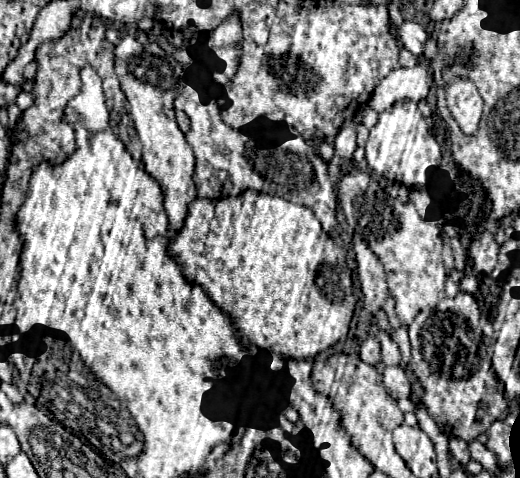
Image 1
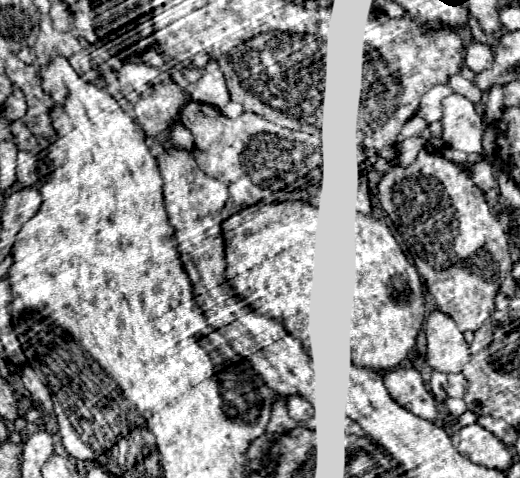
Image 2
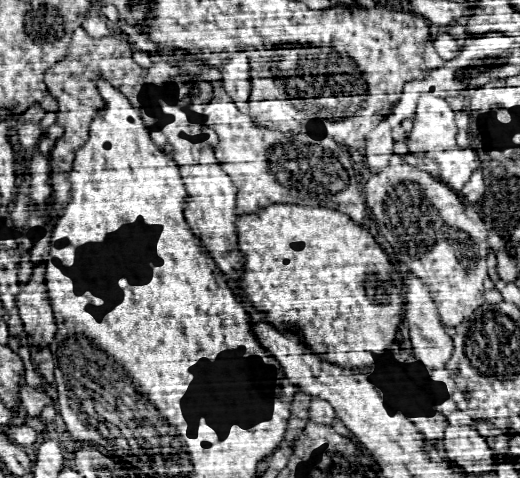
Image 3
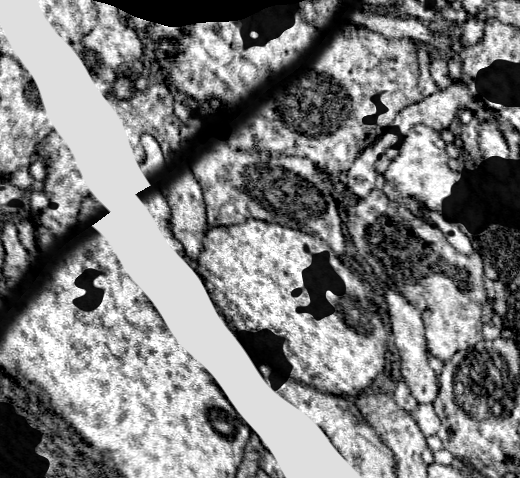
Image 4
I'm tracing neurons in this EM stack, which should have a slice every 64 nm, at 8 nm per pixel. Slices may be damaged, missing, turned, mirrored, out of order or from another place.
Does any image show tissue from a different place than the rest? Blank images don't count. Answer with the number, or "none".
none

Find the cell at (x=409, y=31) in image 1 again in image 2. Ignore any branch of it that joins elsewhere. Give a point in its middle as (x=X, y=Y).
(x=479, y=56)

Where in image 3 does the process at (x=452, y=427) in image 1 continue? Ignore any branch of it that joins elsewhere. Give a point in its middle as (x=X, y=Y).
(x=501, y=379)

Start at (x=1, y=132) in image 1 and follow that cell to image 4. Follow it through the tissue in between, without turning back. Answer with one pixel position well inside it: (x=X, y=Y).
(x=19, y=262)

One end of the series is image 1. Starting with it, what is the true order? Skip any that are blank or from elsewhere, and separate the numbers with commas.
1, 4, 3, 2

